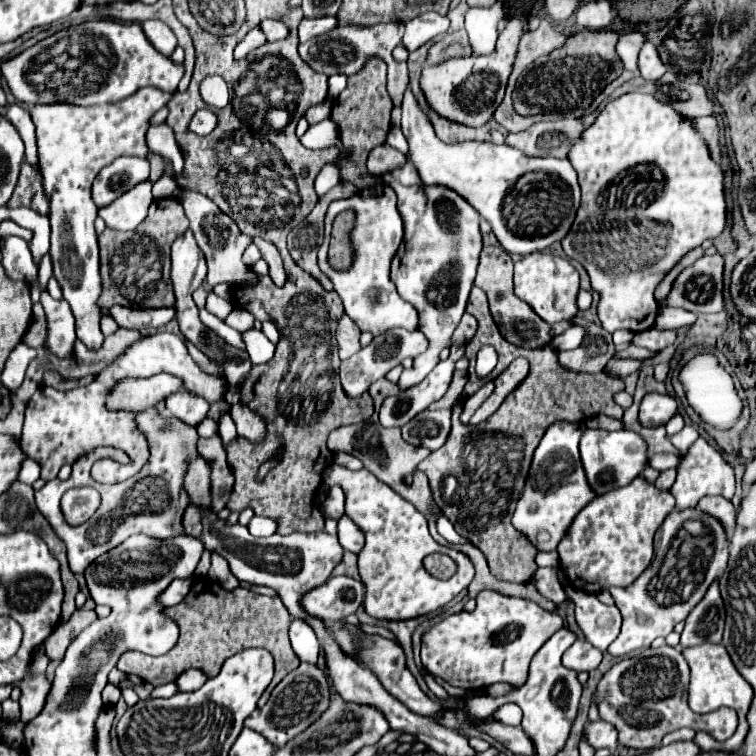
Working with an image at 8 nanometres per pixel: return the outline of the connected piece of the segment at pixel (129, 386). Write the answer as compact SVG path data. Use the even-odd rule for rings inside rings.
M156 374L152 378L126 378L120 380L120 384L112 390L106 404L112 410L132 410L132 412L144 412L148 408L154 408L160 398L166 394L172 394L180 390L182 382L172 378L170 374Z

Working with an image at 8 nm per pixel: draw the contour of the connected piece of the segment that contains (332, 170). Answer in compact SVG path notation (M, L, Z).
M328 162L316 176L316 192L318 196L326 194L330 188L334 188L336 184L342 182L342 176L340 176L340 166L336 162Z

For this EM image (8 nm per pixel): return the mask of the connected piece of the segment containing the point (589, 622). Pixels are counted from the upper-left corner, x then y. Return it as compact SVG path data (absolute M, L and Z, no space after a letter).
M572 586L564 588L568 598L574 602L575 619L582 628L586 640L592 642L598 650L606 650L618 636L620 630L620 614L616 606L602 604L594 594L582 594Z

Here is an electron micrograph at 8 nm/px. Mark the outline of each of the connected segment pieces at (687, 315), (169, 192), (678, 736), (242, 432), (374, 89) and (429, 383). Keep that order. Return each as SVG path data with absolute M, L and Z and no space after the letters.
M660 308L654 328L658 328L658 330L684 328L684 326L692 326L694 322L696 322L696 316L692 312L686 312L682 308Z
M168 162L168 168L166 168L166 174L154 182L154 198L170 198L170 196L178 196L182 190L178 188L178 184L172 180L172 166Z
M676 730L676 732L666 734L666 738L662 742L664 744L672 744L672 742L678 742L678 740L692 740L694 734L696 734L694 730Z
M244 404L232 406L232 420L234 420L239 436L252 442L261 441L266 436L266 422L252 410L246 410Z
M372 58L366 64L366 70L348 76L344 94L340 94L332 104L332 116L340 124L340 138L342 130L346 130L346 152L350 152L350 158L366 158L374 146L386 142L390 132L390 110L392 100L386 92L386 64L378 58Z
M454 344L452 356L448 356L446 360L440 360L438 366L422 382L418 382L416 386L410 386L408 390L402 390L398 394L398 408L400 410L386 410L386 402L384 402L380 408L382 426L384 428L404 426L416 414L424 412L432 402L440 400L452 382L454 364L462 356L464 356L464 344Z

